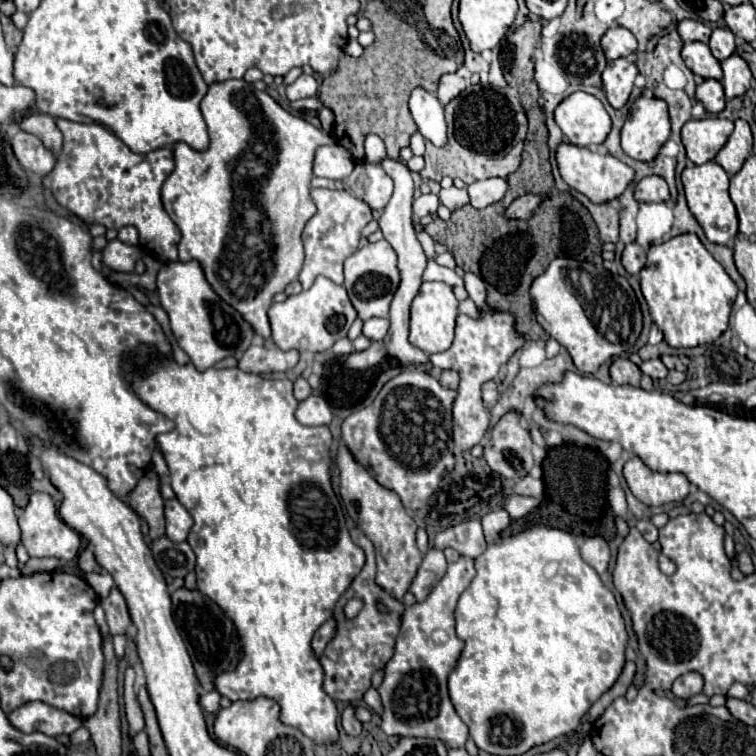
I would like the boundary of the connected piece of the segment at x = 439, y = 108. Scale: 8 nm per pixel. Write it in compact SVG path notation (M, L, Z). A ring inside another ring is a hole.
M415 88L409 98L409 110L417 124L417 130L425 140L437 148L447 144L447 124L443 116L445 110L437 96L429 94L423 88Z

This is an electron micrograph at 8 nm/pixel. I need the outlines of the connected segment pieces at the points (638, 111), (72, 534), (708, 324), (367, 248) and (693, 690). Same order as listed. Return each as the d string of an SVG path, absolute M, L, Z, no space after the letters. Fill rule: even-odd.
M637 98L621 130L621 146L635 160L651 162L671 136L667 104L659 98Z
M31 494L29 504L25 506L23 514L19 516L19 526L23 528L23 546L27 548L31 558L53 556L63 562L69 562L79 552L79 546L81 546L79 534L61 520L57 506L49 494Z
M681 234L669 242L651 246L647 266L641 270L641 292L657 328L671 348L695 348L717 340L725 330L737 284L693 234Z
M379 240L373 244L367 242L365 246L361 246L353 256L345 260L345 284L343 286L361 320L369 320L373 316L387 316L393 294L399 286L397 254L393 246L387 240Z
M687 672L675 680L671 690L679 698L691 698L703 690L703 678L697 672Z

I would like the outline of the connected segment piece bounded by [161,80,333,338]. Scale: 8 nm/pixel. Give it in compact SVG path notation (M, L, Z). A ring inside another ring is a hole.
M245 80L211 84L201 108L211 144L205 152L197 152L187 144L175 144L175 170L161 190L165 210L183 234L179 242L179 260L197 260L211 288L239 310L257 334L269 338L267 310L273 296L297 280L303 266L301 232L317 212L309 196L313 158L317 148L331 144L333 138L325 130L317 130L309 122L285 112L267 92L259 92ZM249 152L265 152L265 156L253 156L253 160L265 160L265 164L275 164L277 154L277 164L271 168L259 192L267 222L257 224L257 232L237 232L237 184L233 184L231 190L227 166L245 160Z

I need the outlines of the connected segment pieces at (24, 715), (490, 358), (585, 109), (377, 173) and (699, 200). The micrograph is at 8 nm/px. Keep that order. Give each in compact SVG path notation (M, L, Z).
M29 702L9 712L7 718L17 730L25 734L43 732L47 736L59 736L59 734L71 734L81 726L79 718L63 710L57 710L45 702Z
M483 310L481 318L471 318L467 314L457 316L455 326L455 340L447 352L429 356L433 366L447 366L459 372L459 388L453 406L453 440L455 446L463 452L471 450L475 444L481 442L483 434L489 428L489 414L481 400L481 384L493 380L499 374L499 368L525 344L525 338L515 330L513 314L497 312L497 310Z
M573 92L555 110L555 122L577 146L599 146L611 132L611 118L599 98Z
M361 162L349 176L349 190L373 210L383 210L393 192L393 180L377 164Z
M707 162L701 166L687 166L681 174L683 180L683 188L685 188L685 196L687 196L687 204L689 210L693 212L695 220L701 224L705 236L713 242L713 244L727 244L731 238L735 238L737 234L737 212L735 212L735 204L729 198L729 176L727 172L715 162Z

